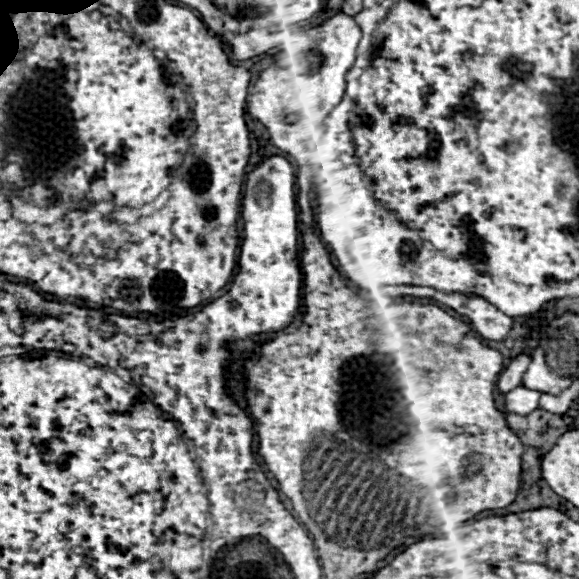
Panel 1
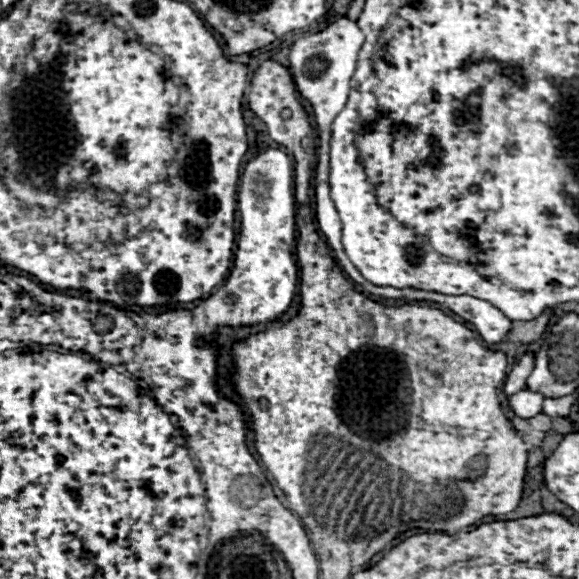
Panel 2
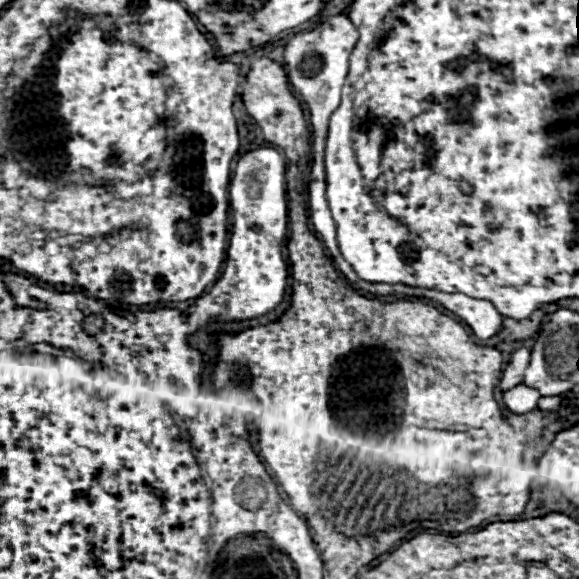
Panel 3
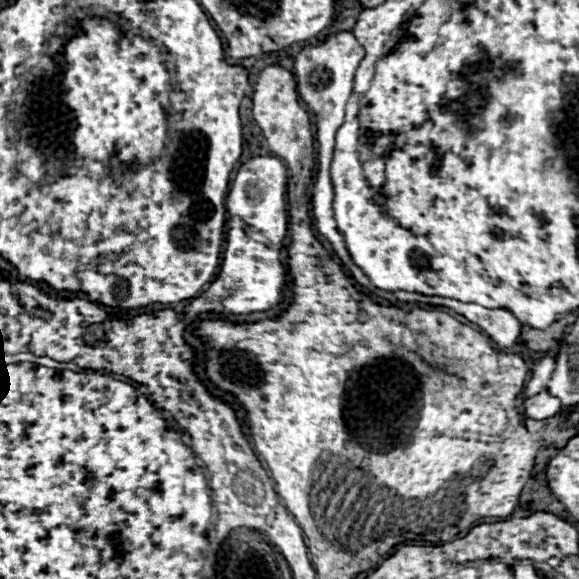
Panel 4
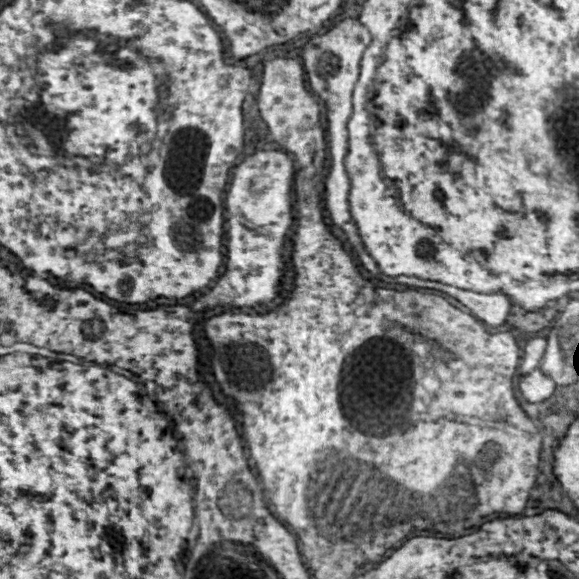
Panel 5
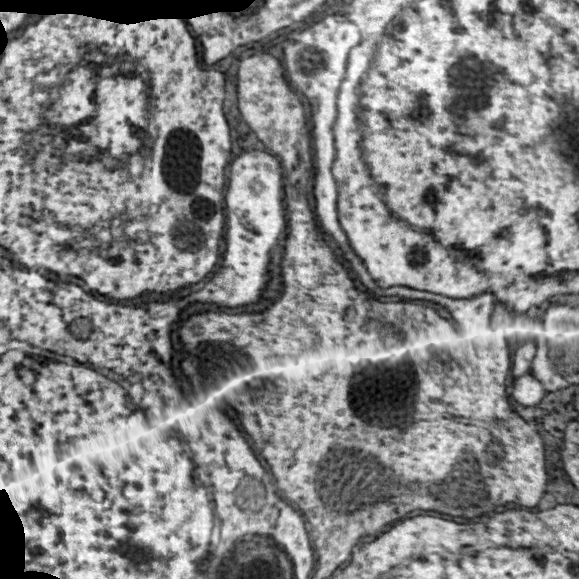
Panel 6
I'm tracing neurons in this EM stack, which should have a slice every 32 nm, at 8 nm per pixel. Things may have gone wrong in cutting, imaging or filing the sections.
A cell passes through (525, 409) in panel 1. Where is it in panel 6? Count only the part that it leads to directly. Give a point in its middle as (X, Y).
(528, 390)

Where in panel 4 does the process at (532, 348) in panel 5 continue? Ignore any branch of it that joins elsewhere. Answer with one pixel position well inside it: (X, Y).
(543, 372)

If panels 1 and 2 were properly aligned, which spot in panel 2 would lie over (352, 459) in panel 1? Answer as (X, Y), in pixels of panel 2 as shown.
(350, 453)

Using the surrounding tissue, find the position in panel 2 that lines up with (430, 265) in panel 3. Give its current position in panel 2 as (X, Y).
(437, 266)

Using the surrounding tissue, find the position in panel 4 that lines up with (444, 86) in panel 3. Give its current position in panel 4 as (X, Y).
(451, 93)

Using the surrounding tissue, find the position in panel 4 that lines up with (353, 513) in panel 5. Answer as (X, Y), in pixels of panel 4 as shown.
(348, 518)

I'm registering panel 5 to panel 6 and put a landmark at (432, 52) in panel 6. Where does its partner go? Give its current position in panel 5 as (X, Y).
(439, 47)

